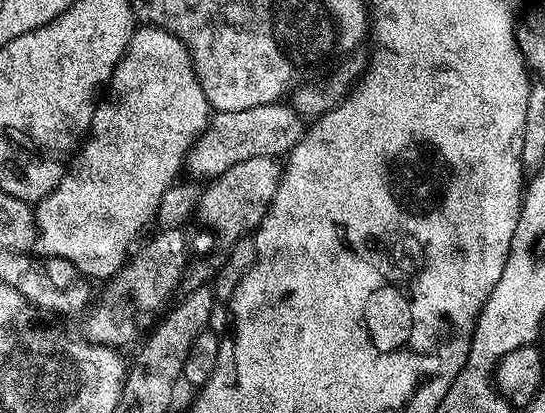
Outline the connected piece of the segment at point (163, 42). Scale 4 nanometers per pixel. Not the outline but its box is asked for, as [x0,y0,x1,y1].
[34,25,213,279]

